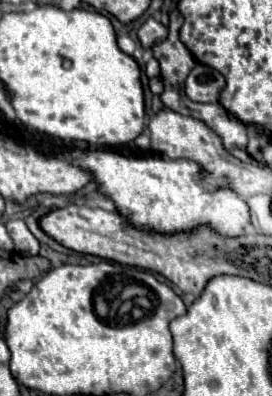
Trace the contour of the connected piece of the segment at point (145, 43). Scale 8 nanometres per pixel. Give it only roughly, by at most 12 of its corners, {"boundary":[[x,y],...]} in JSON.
{"boundary":[[155,18],[139,28],[143,48],[153,48],[167,38],[167,28]]}

